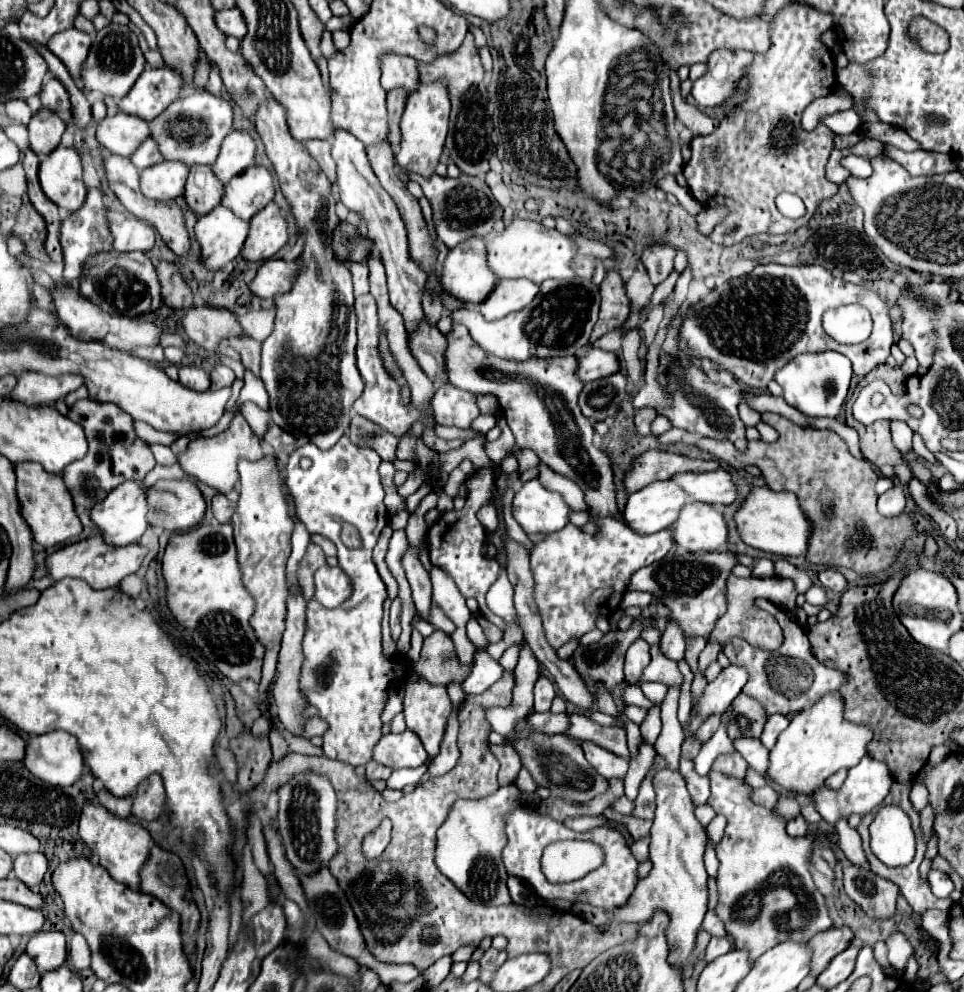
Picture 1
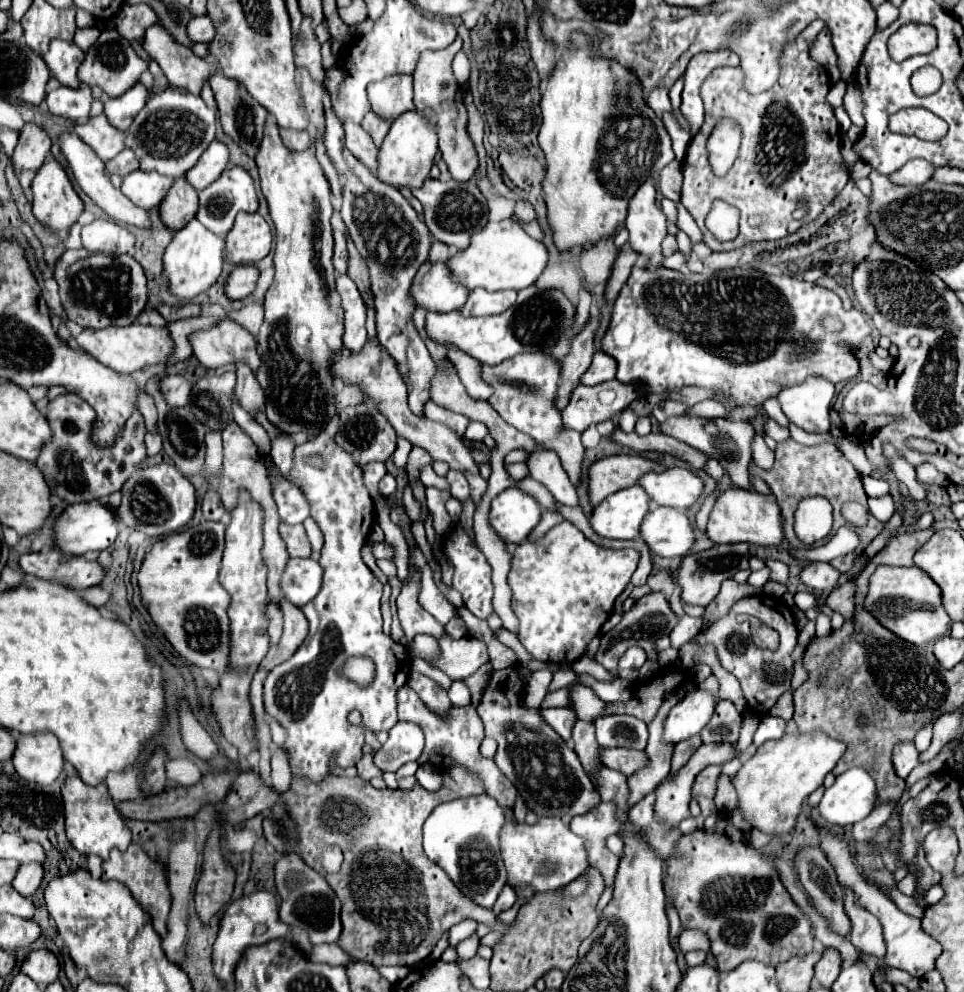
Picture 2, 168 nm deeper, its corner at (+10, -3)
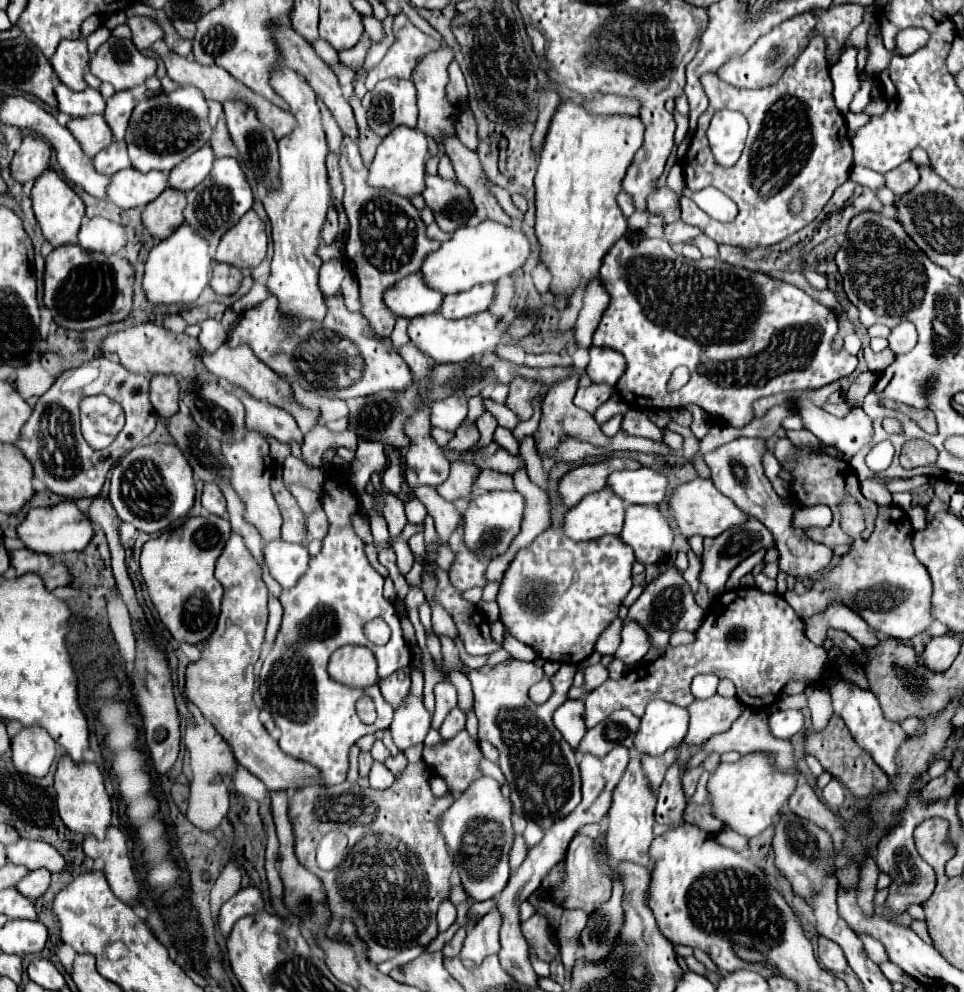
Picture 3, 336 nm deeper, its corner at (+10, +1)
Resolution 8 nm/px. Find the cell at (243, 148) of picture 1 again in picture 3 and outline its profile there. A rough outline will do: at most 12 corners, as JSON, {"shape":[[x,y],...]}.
{"shape":[[209,145],[169,173],[169,185],[197,187],[211,173],[215,153]]}

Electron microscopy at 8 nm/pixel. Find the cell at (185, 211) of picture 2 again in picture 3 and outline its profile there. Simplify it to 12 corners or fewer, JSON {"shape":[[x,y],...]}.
{"shape":[[165,189],[143,209],[155,239],[169,237],[183,221],[187,197]]}

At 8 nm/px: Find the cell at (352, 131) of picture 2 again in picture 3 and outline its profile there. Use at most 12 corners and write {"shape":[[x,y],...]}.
{"shape":[[281,23],[283,63],[305,75],[353,141],[359,129],[335,73]]}

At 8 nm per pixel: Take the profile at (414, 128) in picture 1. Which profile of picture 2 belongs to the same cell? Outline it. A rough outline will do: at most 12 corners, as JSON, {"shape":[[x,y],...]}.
{"shape":[[403,113],[377,155],[377,179],[417,189],[429,177],[437,133]]}

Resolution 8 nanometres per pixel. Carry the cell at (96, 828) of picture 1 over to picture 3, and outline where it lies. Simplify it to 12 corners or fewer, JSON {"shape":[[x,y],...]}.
{"shape":[[67,755],[55,771],[57,807],[71,833],[103,841],[111,799],[95,763]]}

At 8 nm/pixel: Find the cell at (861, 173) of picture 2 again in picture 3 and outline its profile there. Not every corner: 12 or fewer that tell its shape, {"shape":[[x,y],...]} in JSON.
{"shape":[[905,161],[885,173],[885,185],[907,193],[919,181],[919,167]]}

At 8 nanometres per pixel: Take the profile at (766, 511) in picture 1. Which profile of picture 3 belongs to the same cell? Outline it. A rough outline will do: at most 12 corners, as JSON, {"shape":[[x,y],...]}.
{"shape":[[693,479],[669,501],[685,537],[719,537],[747,513],[711,479]]}

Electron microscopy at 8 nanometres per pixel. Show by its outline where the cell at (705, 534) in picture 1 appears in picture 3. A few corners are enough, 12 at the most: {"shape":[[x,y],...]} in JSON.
{"shape":[[629,505],[621,539],[659,563],[675,533],[657,505]]}

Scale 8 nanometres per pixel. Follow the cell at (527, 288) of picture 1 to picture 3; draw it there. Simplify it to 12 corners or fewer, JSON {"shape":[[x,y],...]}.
{"shape":[[473,285],[447,295],[441,315],[463,319],[487,311],[495,285]]}

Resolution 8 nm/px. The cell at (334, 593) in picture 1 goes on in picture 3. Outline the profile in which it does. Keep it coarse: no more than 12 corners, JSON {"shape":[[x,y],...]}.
{"shape":[[271,541],[263,549],[273,579],[291,589],[309,569],[303,545]]}

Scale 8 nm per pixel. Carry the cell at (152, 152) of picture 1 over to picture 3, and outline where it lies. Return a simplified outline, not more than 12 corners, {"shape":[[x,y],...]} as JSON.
{"shape":[[115,141],[93,165],[103,175],[131,167],[125,141]]}

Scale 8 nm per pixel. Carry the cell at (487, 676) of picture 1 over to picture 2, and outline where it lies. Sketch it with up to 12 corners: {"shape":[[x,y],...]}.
{"shape":[[453,681],[449,693],[457,707],[471,703],[471,693],[463,683]]}

